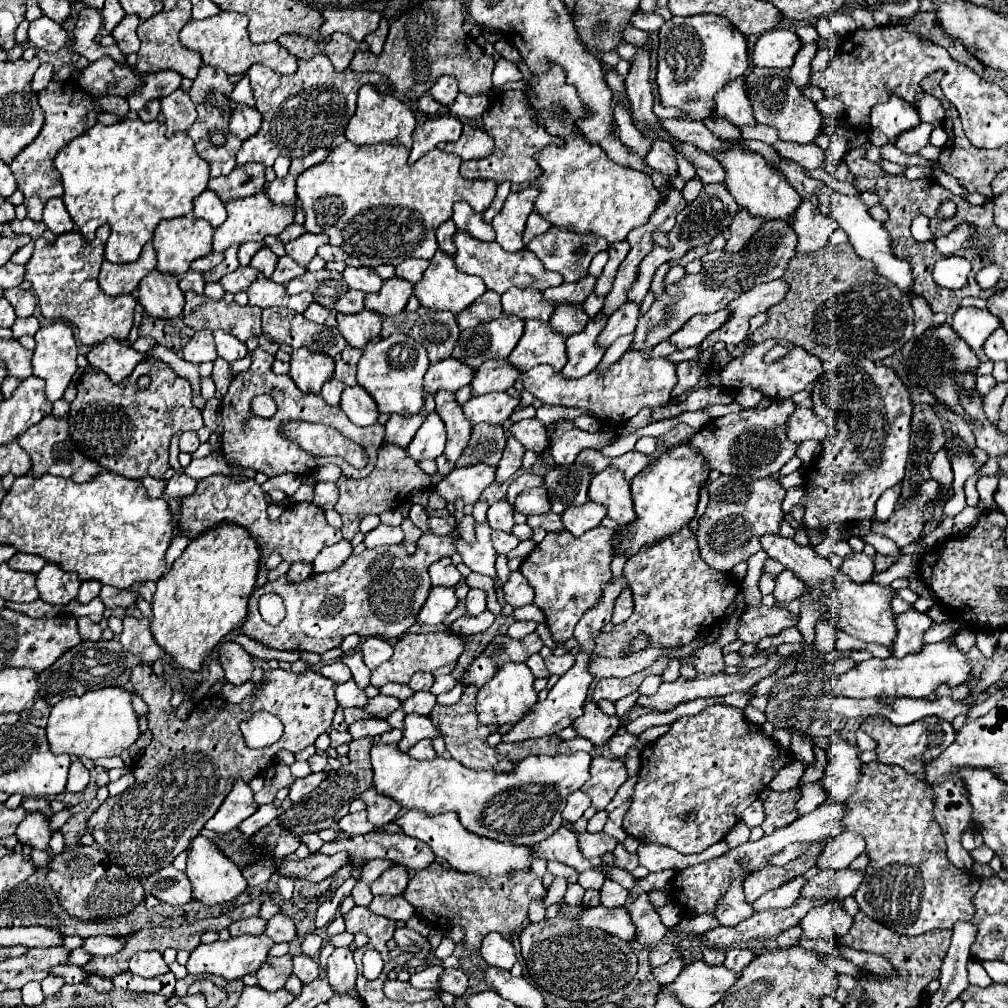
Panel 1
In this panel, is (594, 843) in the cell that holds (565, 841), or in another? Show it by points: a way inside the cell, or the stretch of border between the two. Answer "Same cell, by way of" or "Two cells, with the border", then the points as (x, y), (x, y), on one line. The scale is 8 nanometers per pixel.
Two cells, with the border (575, 832), (579, 848), (585, 858), (601, 857)

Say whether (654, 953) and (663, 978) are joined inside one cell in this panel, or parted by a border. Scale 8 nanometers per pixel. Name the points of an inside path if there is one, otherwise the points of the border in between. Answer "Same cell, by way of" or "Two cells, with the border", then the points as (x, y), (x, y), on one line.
Two cells, with the border (653, 969), (665, 965), (667, 964), (667, 962), (669, 962), (669, 960), (671, 960), (671, 958), (674, 956), (675, 946)

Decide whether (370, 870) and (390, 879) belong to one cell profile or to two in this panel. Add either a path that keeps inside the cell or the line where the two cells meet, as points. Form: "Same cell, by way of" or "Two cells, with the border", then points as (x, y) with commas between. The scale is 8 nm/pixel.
Two cells, with the border (370, 886), (385, 870), (394, 865)

